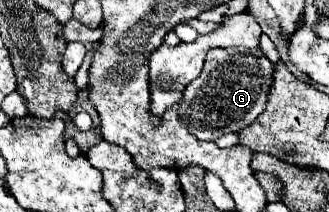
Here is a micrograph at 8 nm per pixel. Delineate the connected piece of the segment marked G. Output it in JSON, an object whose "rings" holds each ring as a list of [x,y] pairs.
{"rings":[[[211,48],[201,74],[183,92],[179,120],[199,140],[217,140],[223,134],[239,132],[265,110],[271,82],[273,68],[261,50],[241,52],[239,48]]]}

